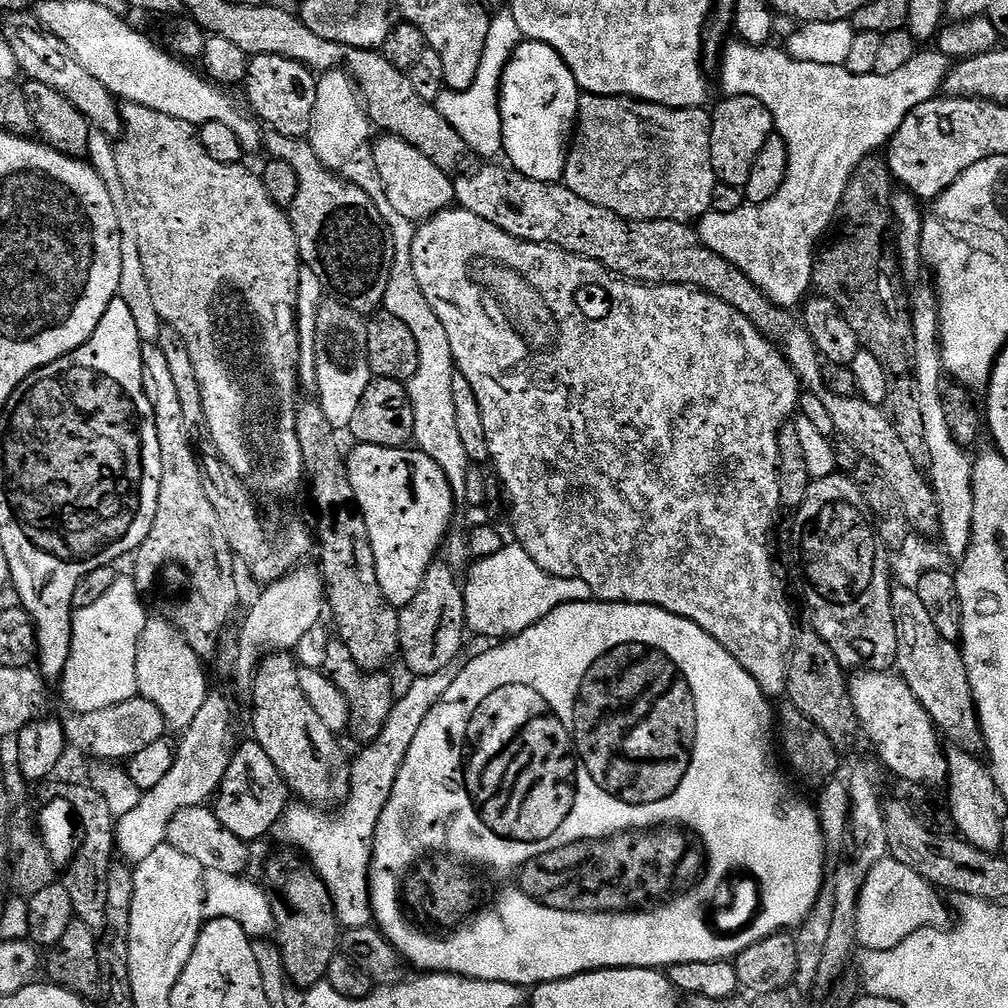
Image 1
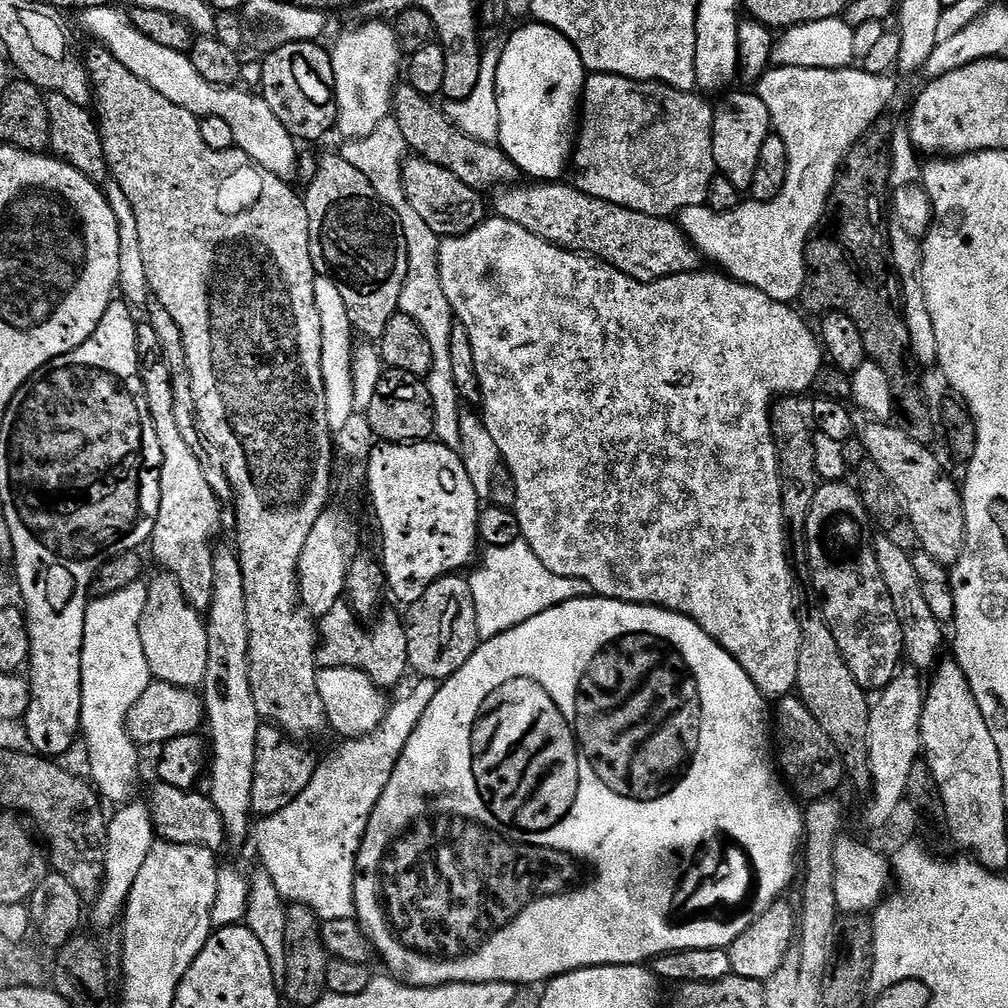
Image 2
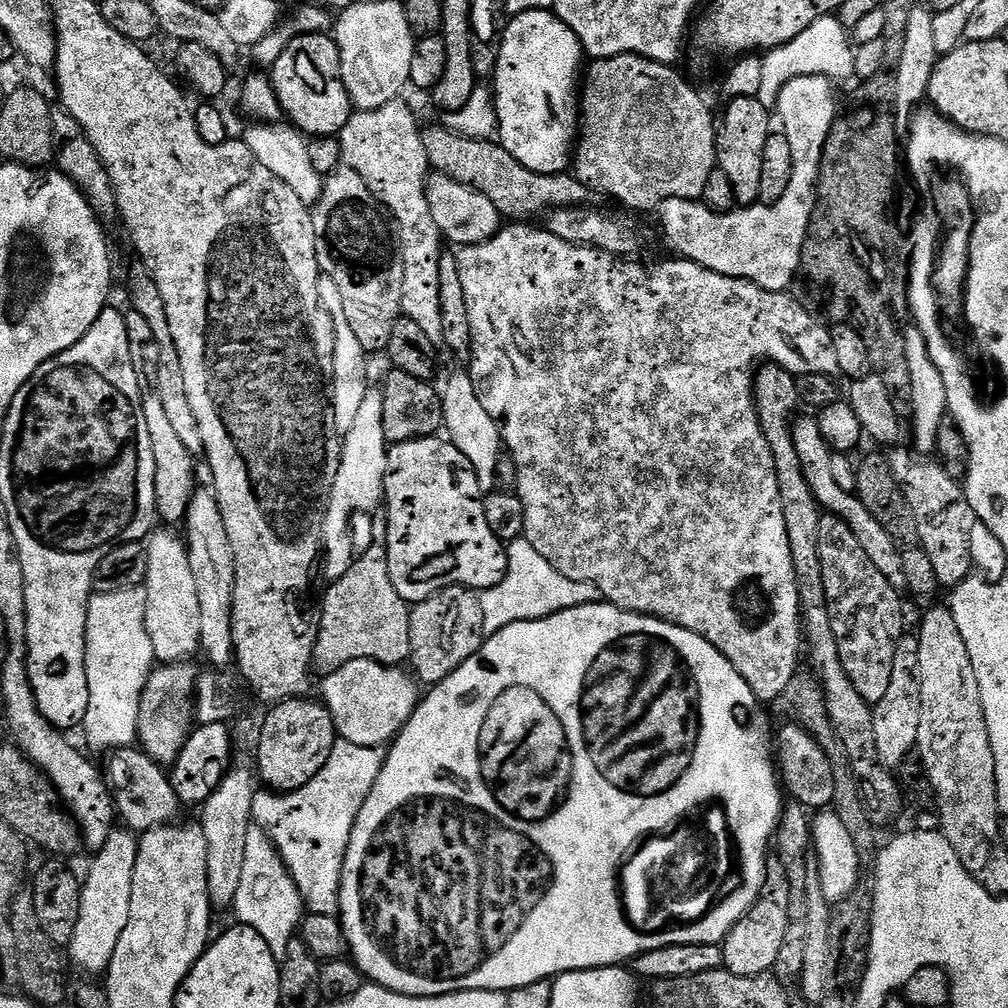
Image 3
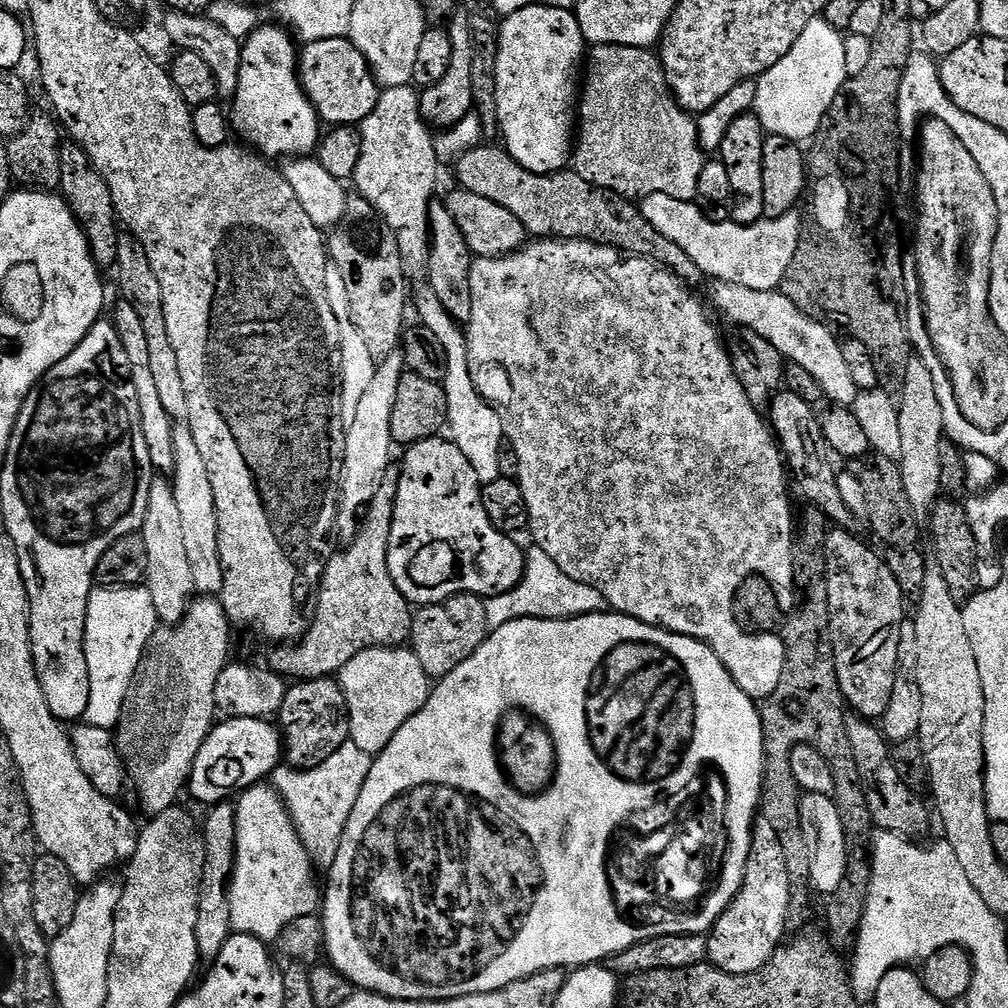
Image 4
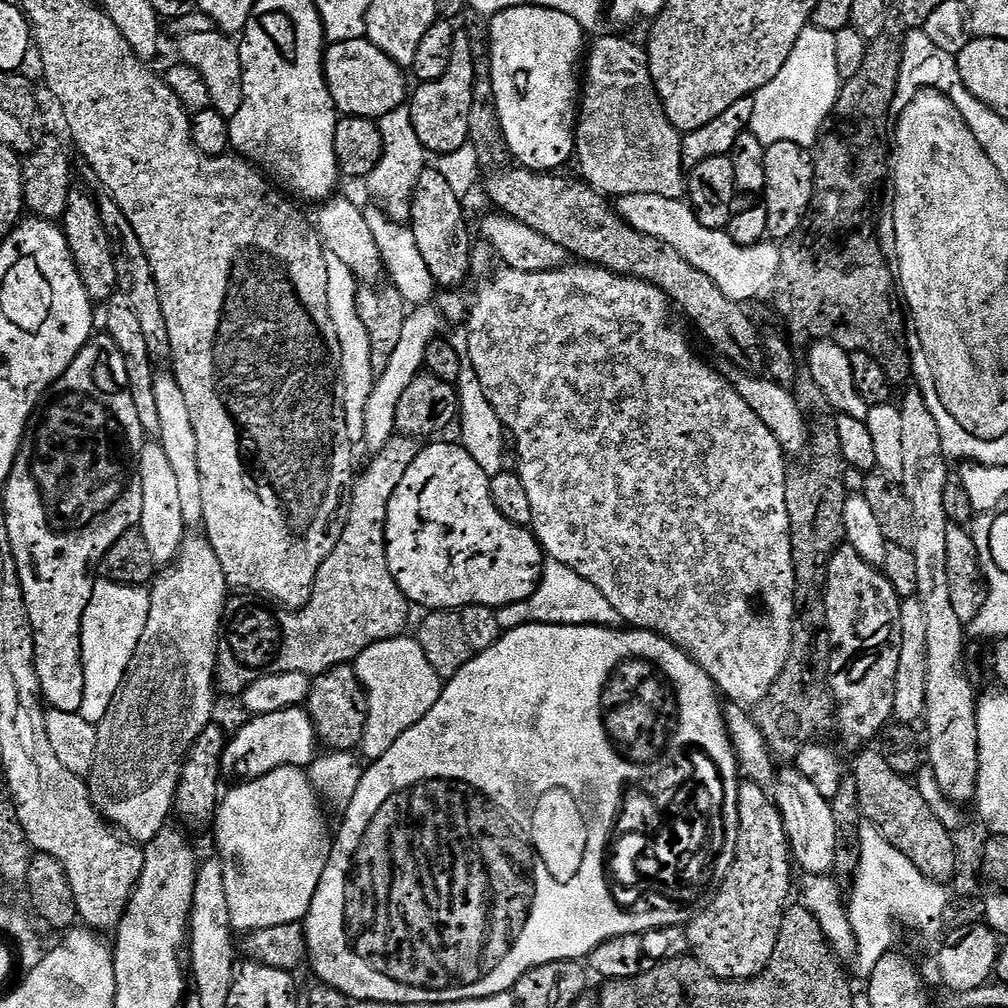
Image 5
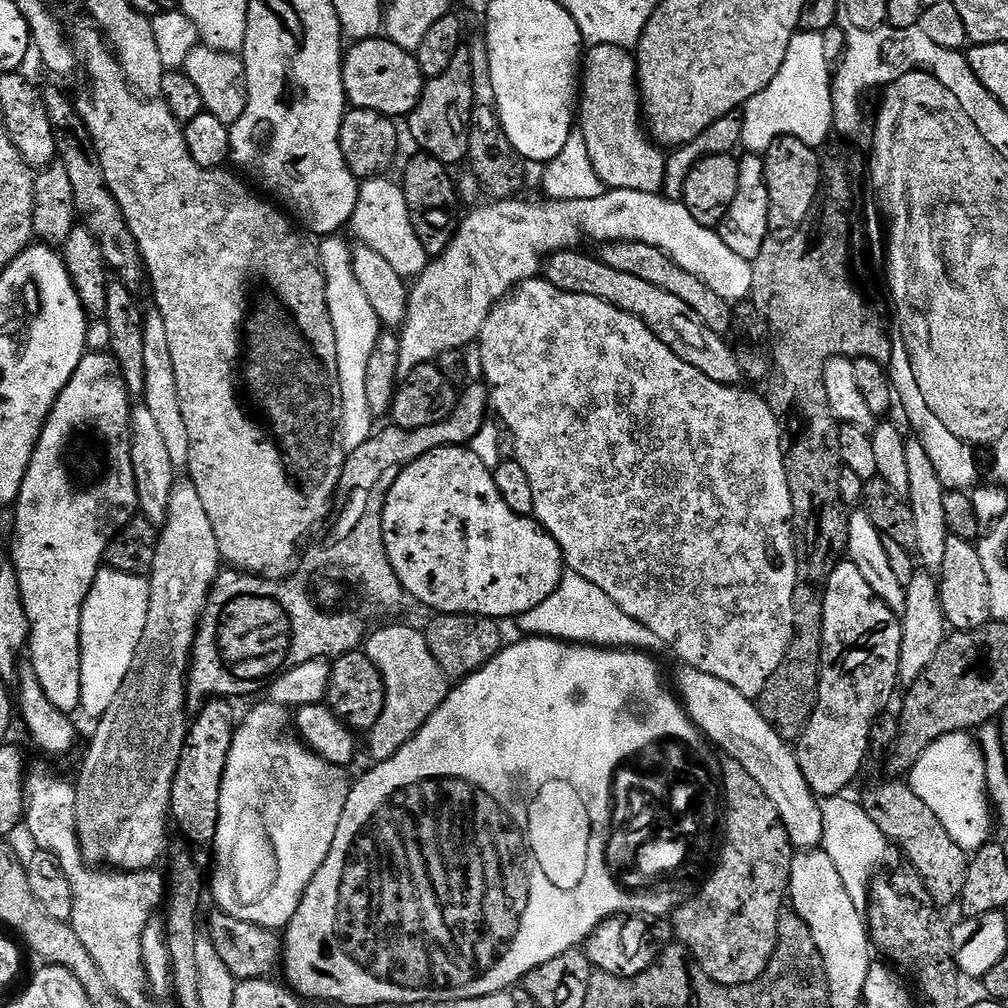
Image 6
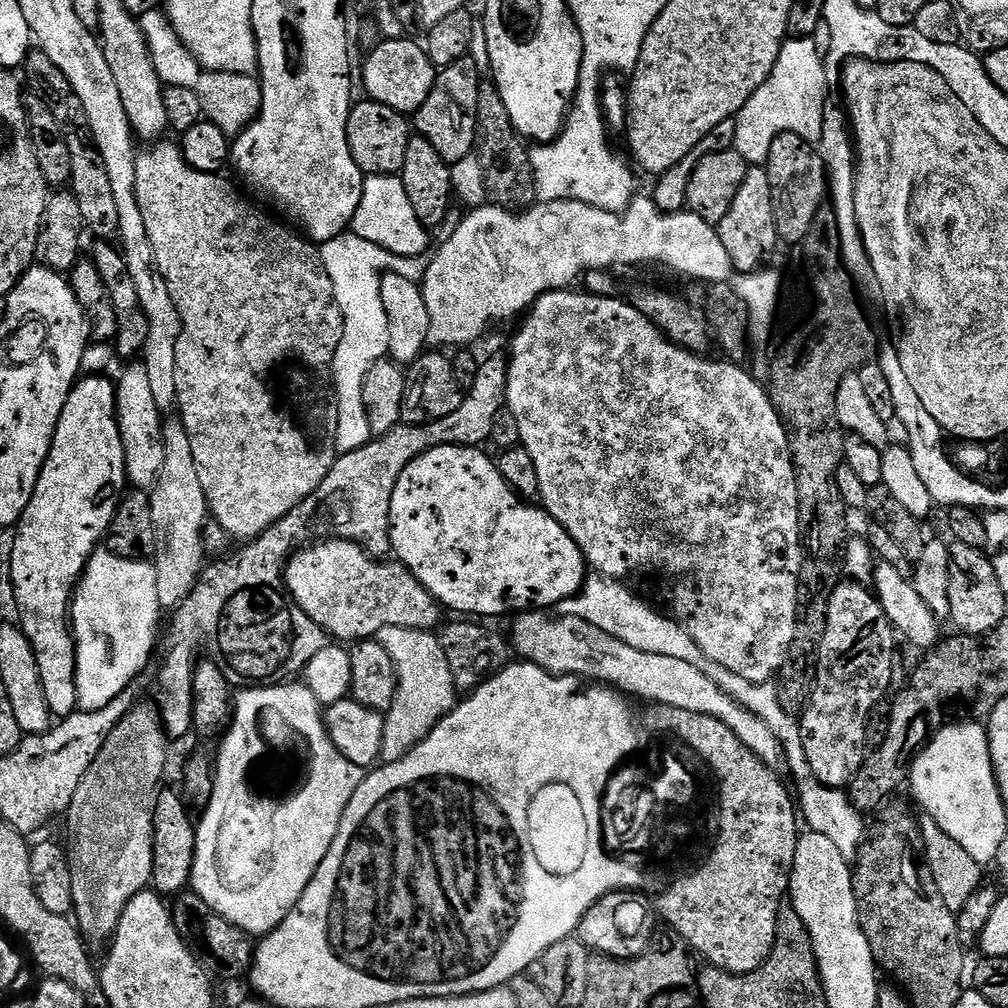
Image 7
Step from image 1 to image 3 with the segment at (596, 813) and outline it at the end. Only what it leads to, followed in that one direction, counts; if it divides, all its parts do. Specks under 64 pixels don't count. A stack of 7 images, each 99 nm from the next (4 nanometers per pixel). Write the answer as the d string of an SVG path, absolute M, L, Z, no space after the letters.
M601 602L562 610L558 614L547 616L541 620L519 620L498 630L498 634L487 637L484 645L473 656L466 658L466 662L462 662L462 666L458 666L458 670L454 670L454 674L450 674L442 682L431 685L427 689L426 695L416 705L414 714L408 719L406 726L397 734L395 740L391 741L384 758L384 765L374 784L374 790L370 790L370 798L366 798L366 802L354 822L354 830L350 834L350 846L346 850L346 862L342 866L340 911L338 913L338 919L344 929L344 943L350 953L352 963L371 983L391 992L397 992L399 996L445 996L451 992L503 992L507 994L513 988L521 988L539 980L548 980L549 977L555 978L564 972L581 972L584 968L620 966L642 955L643 952L660 948L660 940L640 940L640 936L632 936L632 932L628 932L628 928L624 928L624 920L620 920L620 912L616 912L616 892L612 892L612 868L616 868L616 860L620 860L620 852L624 852L624 848L628 848L628 844L632 844L632 840L636 840L636 836L640 836L640 832L652 832L652 828L664 828L664 824L672 824L672 820L676 820L676 816L680 816L680 812L688 812L688 808L692 808L692 804L700 804L700 800L708 800L708 796L724 796L728 799L728 809L732 815L730 832L720 828L708 828L708 844L710 844L708 854L710 856L704 852L704 856L700 860L700 850L698 850L696 901L698 901L698 910L702 914L702 928L700 928L700 932L696 932L696 928L692 928L692 932L676 932L676 936L672 936L672 940L675 944L723 945L730 930L736 925L736 921L743 918L752 909L754 902L758 902L758 898L762 894L768 873L766 865L770 859L768 848L770 852L782 809L782 801L780 802L782 784L778 779L777 765L774 763L774 736L771 731L768 733L767 714L756 707L760 706L758 706L757 698L750 690L750 686L746 686L746 678L742 678L742 674L738 674L738 670L734 670L734 666L730 666L730 662L717 648L710 646L710 642L706 642L706 638L677 624L667 624L665 620L660 620L657 616L642 616L638 612L627 612L625 608L617 608L615 604Z

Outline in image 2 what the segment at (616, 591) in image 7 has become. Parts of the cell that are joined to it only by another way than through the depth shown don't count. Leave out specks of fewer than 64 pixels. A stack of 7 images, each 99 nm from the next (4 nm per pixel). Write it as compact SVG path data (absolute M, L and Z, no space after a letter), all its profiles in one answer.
M523 539L510 546L488 548L485 553L484 565L473 576L467 577L470 594L474 594L474 610L481 641L516 628L562 602L582 600L593 595L590 582L566 578L546 570L546 566L538 562L538 554L534 554L534 550L530 550Z

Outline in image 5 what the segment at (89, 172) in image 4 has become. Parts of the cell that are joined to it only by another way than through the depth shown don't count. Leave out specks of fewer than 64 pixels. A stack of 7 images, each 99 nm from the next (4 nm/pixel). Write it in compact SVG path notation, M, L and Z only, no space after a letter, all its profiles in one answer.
M73 186L66 198L66 210L62 217L64 237L70 246L72 261L76 264L78 274L82 278L82 286L86 286L86 294L93 305L103 305L112 293L117 291L118 273L114 271L114 254L110 246L110 234L106 234L106 226L102 224L100 206L97 197L91 196L84 186Z

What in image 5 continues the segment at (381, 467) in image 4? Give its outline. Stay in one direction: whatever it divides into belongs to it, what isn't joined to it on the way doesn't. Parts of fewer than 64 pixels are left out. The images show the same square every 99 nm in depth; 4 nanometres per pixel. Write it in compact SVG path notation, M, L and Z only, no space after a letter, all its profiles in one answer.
M416 306L409 311L406 322L402 326L402 339L394 349L393 356L390 357L390 366L386 366L386 370L382 370L382 374L375 377L372 393L366 402L362 440L363 443L369 444L369 449L381 448L396 432L398 398L402 398L406 386L410 386L410 382L414 382L414 378L421 375L426 346L430 346L430 342L440 335L440 316L432 306Z

